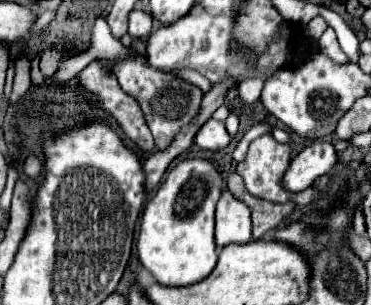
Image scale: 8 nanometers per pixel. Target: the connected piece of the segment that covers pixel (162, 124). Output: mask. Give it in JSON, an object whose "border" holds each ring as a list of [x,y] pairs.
{"border":[[[142,56],[136,58],[126,58],[120,60],[112,66],[114,76],[118,78],[122,90],[126,94],[130,94],[142,108],[146,124],[154,136],[156,142],[156,150],[164,150],[172,138],[178,134],[178,130],[182,126],[186,126],[200,110],[200,102],[202,102],[202,90],[174,74],[168,72],[160,72],[146,66],[146,60]]]}

